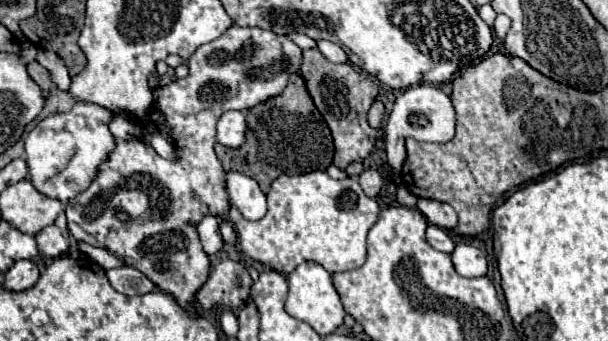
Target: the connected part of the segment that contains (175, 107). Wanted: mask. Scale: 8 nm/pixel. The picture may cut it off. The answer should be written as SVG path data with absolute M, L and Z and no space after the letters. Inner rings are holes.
M232 25L220 39L202 45L190 59L190 73L184 79L176 79L154 91L154 103L166 117L166 127L174 139L178 159L166 161L152 147L138 141L116 141L108 159L98 167L98 173L88 189L72 197L66 205L68 223L76 223L86 233L76 235L82 241L94 241L108 249L128 267L142 271L158 289L172 295L176 303L192 317L200 317L194 311L194 295L206 283L210 273L210 255L204 253L198 239L196 223L204 215L222 215L228 211L226 195L226 171L220 165L214 143L216 143L216 119L228 109L252 109L264 99L276 97L288 85L294 71L300 71L302 49L286 35L272 31L260 31L256 27Z

